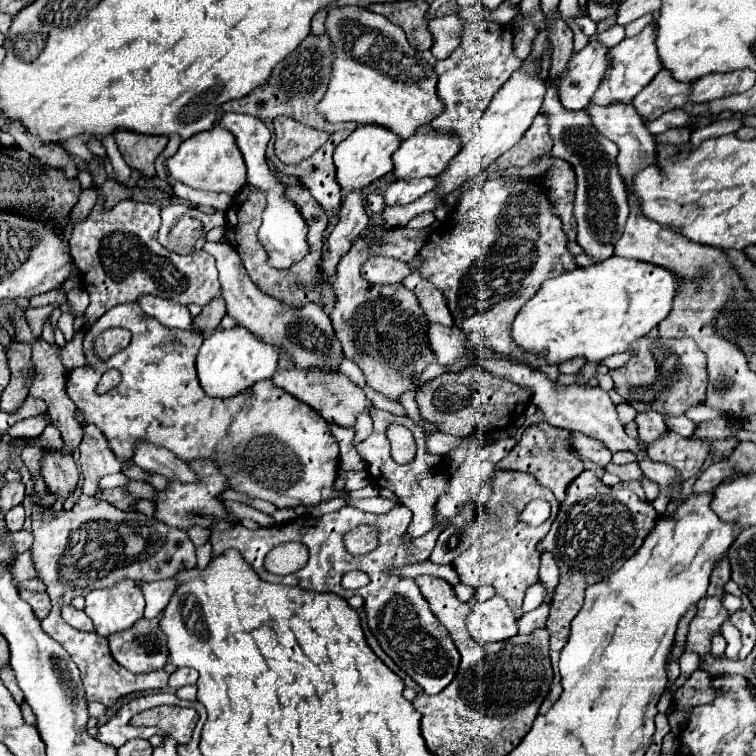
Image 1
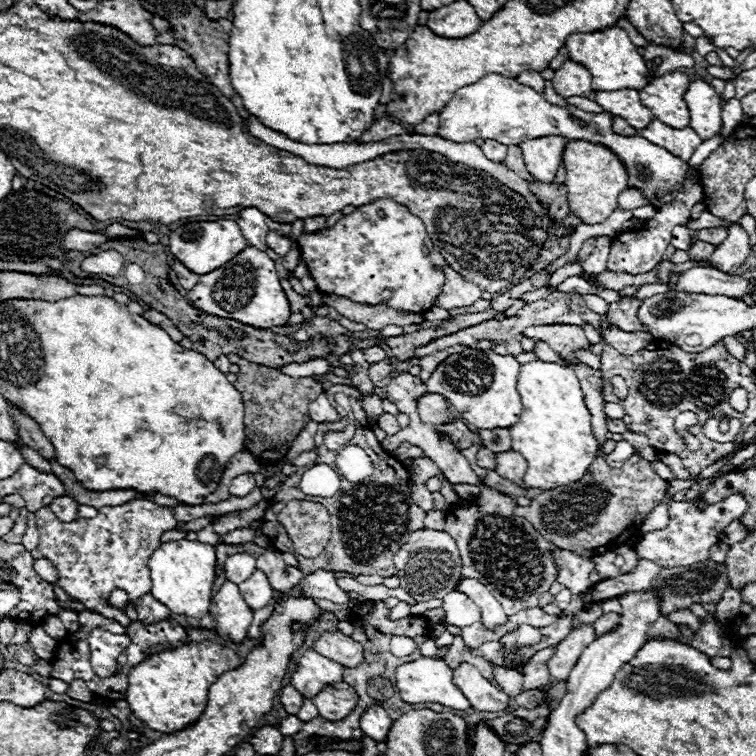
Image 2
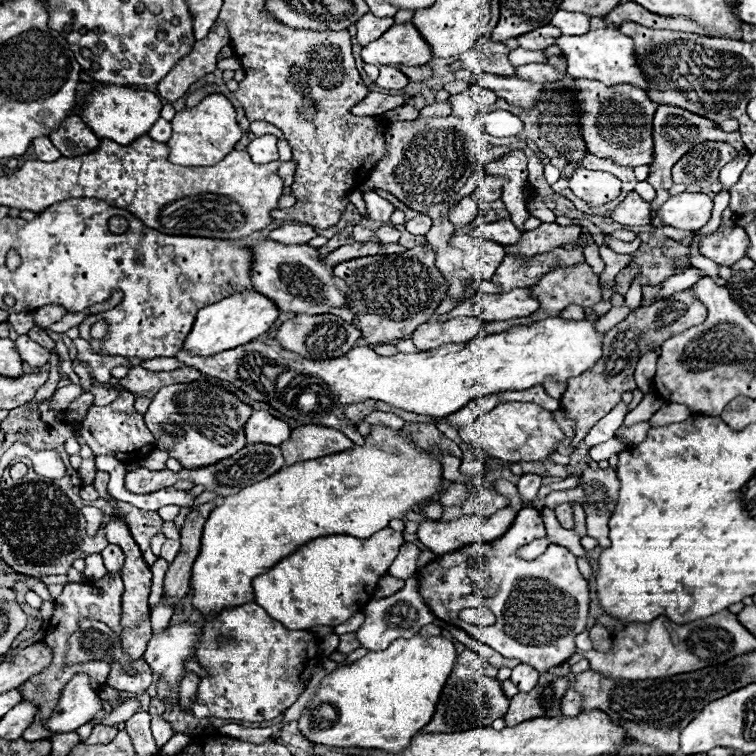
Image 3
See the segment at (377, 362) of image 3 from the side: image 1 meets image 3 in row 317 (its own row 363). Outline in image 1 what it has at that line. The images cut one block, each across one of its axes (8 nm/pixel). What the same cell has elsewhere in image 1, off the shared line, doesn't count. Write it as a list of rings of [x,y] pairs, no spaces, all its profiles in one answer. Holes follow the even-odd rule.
[[[610,256],[610,260],[604,260],[602,264],[576,268],[568,274],[546,280],[536,296],[518,312],[512,324],[512,338],[524,350],[542,354],[550,364],[560,364],[574,356],[584,356],[586,360],[598,364],[616,352],[626,352],[632,342],[656,328],[670,314],[674,296],[680,286],[682,278],[670,274],[662,266]]]

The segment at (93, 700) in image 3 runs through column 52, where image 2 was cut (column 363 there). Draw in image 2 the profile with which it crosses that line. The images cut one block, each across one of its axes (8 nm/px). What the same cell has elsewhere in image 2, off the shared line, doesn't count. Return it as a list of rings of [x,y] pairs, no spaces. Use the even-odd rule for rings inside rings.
[[[374,704],[372,708],[366,708],[364,716],[360,716],[360,730],[376,742],[384,742],[390,726],[392,726],[392,718],[378,704]]]

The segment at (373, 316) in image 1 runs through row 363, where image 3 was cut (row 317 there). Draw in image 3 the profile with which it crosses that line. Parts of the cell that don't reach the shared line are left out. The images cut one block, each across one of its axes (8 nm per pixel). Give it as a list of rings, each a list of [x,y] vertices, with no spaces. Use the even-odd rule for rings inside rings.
[[[426,242],[424,246],[408,248],[402,254],[376,254],[354,258],[334,266],[334,276],[350,286],[348,308],[354,314],[354,326],[362,332],[366,344],[384,344],[410,338],[414,328],[428,322],[438,304],[444,300],[448,282],[436,266],[436,254]]]

